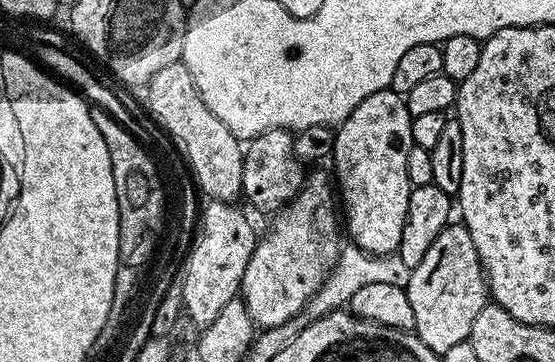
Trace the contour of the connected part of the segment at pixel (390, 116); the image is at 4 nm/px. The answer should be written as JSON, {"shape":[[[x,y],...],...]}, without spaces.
{"shape":[[[388,87],[377,91],[373,95],[369,95],[369,99],[361,99],[361,103],[357,103],[357,107],[353,107],[351,114],[335,129],[335,148],[333,154],[335,169],[333,168],[333,177],[337,182],[338,196],[341,198],[341,213],[345,218],[345,233],[346,236],[347,233],[351,236],[348,238],[350,238],[356,247],[365,250],[367,253],[374,253],[376,257],[398,254],[399,244],[401,243],[401,231],[405,231],[405,219],[409,211],[409,195],[413,188],[409,175],[407,174],[407,156],[411,150],[411,140],[413,139],[411,118],[412,115],[407,106],[406,96],[402,93],[394,93],[393,90]]]}

